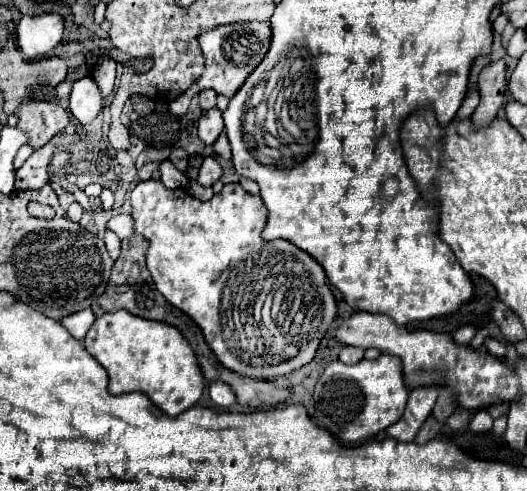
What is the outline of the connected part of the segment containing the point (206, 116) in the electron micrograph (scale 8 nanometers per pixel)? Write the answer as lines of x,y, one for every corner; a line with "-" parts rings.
212,109
212,111
202,113
202,117
200,117
200,121
198,121
198,135
200,135
200,139
202,139
206,145
214,145
222,131
224,131
222,111

